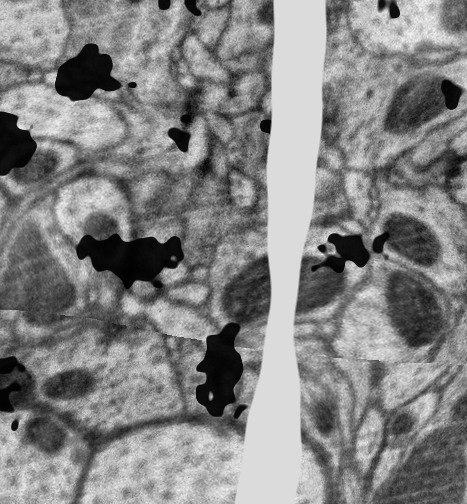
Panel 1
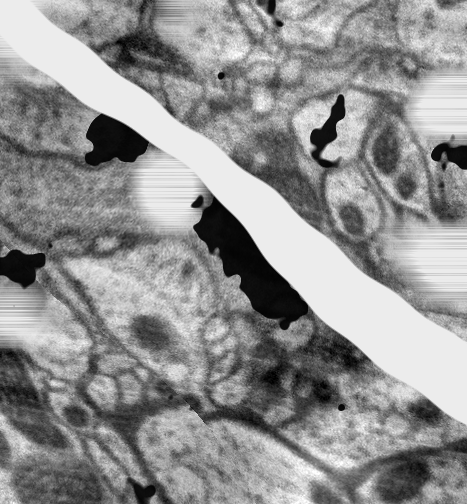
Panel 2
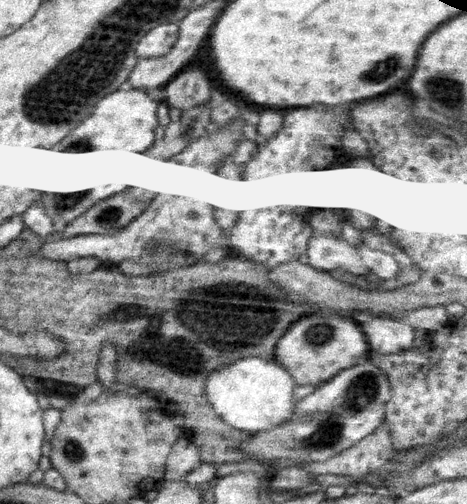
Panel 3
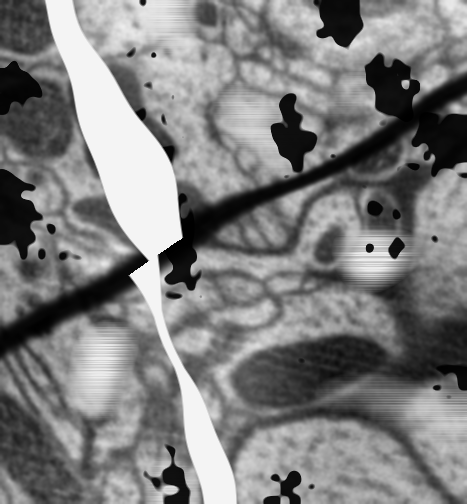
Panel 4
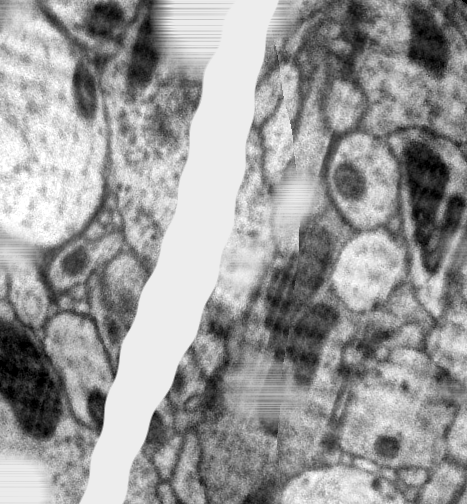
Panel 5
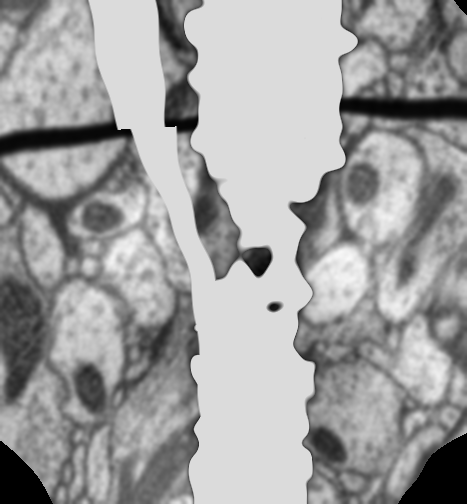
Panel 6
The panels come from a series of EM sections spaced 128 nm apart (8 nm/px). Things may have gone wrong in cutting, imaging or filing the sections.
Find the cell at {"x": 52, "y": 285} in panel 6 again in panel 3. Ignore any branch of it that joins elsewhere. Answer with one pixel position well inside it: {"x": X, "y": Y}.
{"x": 147, "y": 75}

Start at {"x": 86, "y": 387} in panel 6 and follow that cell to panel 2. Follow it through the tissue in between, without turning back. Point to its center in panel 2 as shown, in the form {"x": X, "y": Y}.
{"x": 51, "y": 338}

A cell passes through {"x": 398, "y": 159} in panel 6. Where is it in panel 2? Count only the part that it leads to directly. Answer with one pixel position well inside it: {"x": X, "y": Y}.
{"x": 351, "y": 207}

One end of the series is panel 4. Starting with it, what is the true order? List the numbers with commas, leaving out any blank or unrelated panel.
4, 1, 2, 3, 5, 6

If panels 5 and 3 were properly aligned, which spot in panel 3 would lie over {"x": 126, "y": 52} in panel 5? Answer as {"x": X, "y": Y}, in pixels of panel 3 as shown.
{"x": 415, "y": 109}

